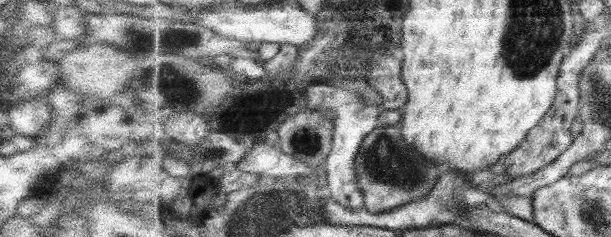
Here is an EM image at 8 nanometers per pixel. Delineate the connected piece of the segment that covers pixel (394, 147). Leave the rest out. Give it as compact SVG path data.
M402 125L379 126L364 139L356 157L358 187L365 195L365 208L374 214L427 196L436 187L442 169L432 164L432 161L423 159L420 154L416 154L416 150L412 150L412 147L404 142Z

